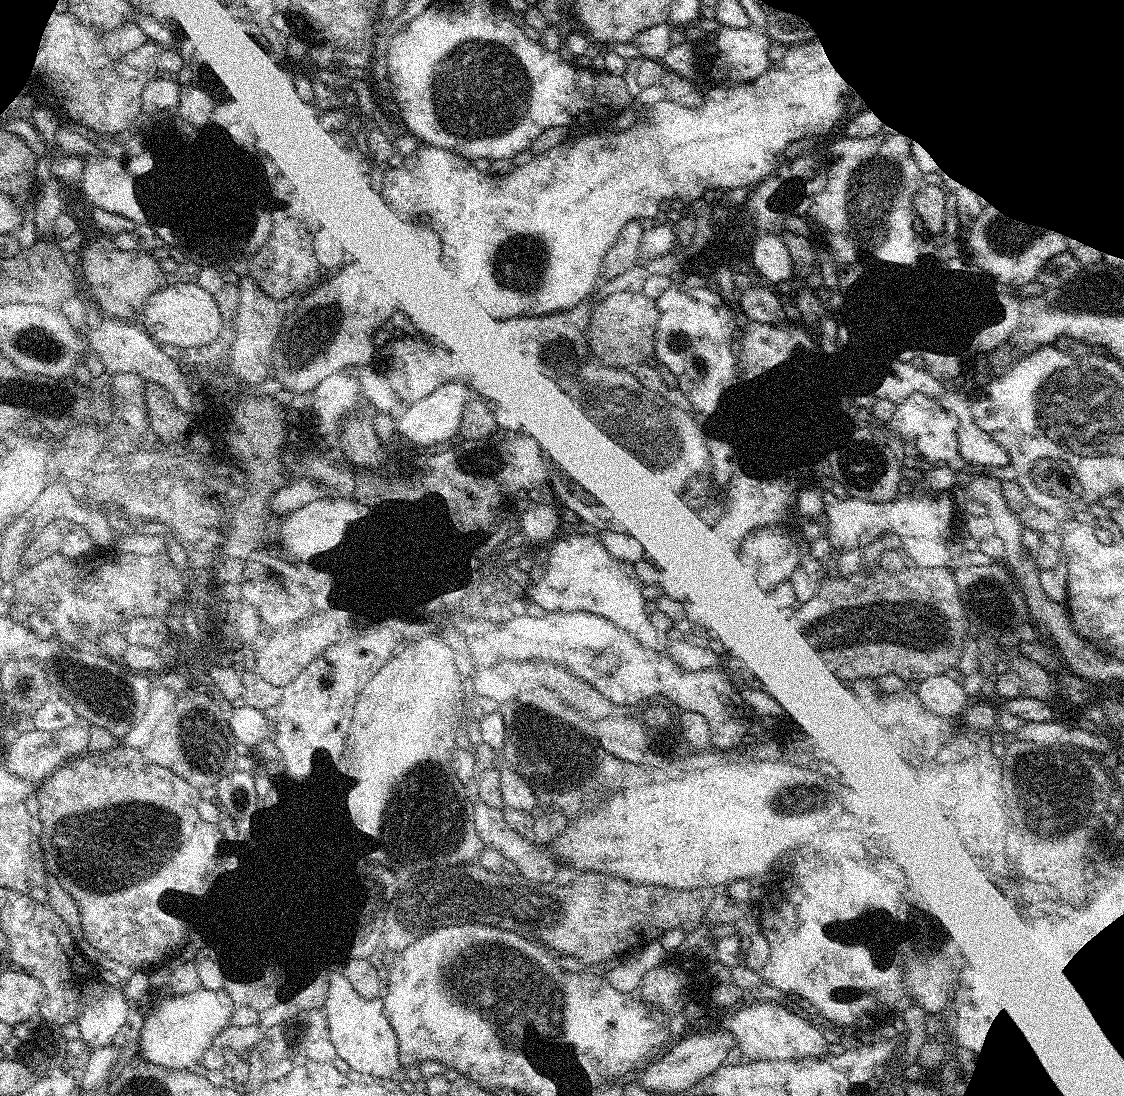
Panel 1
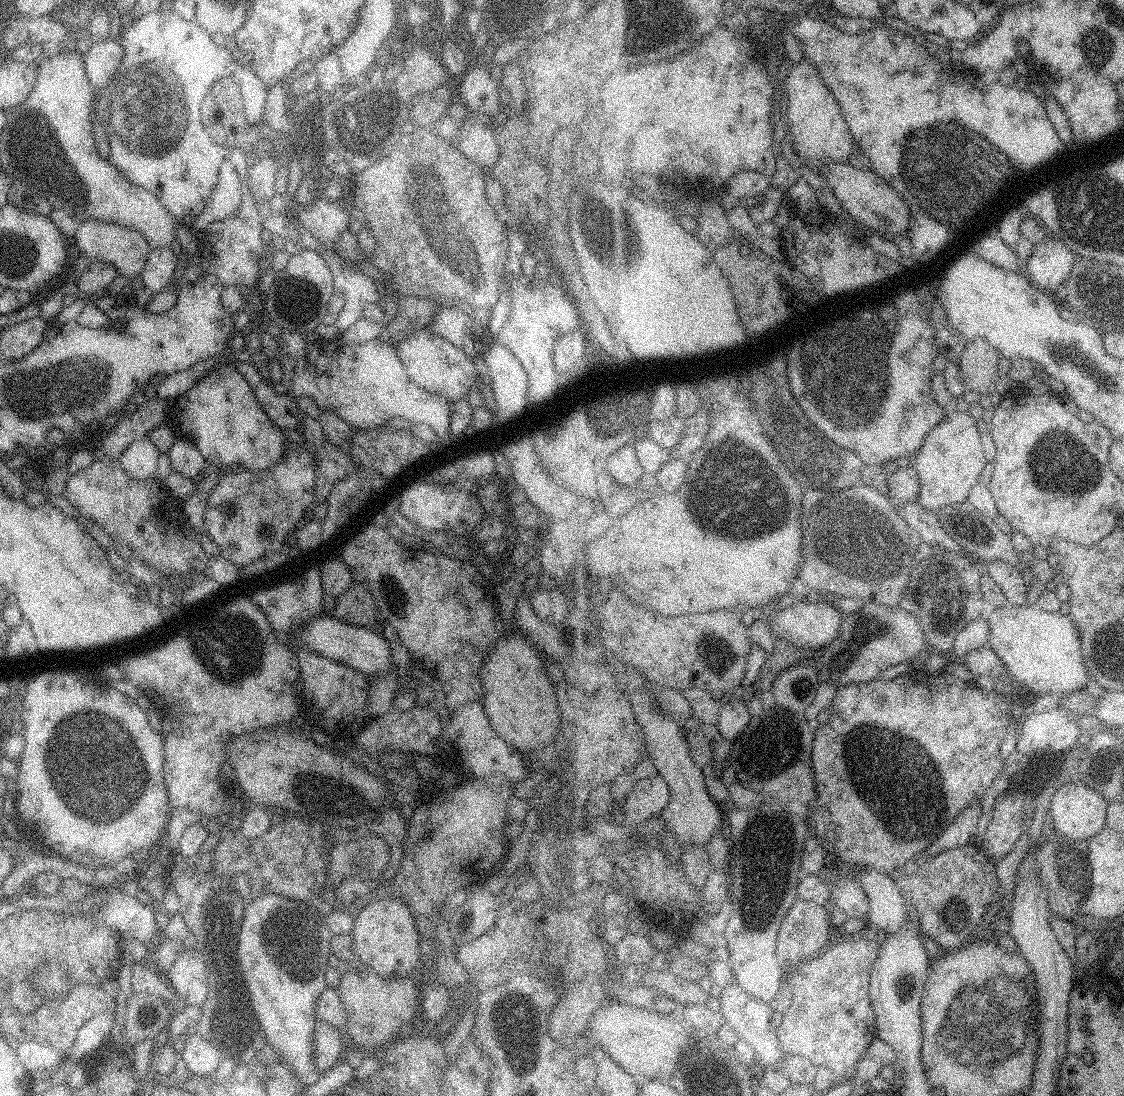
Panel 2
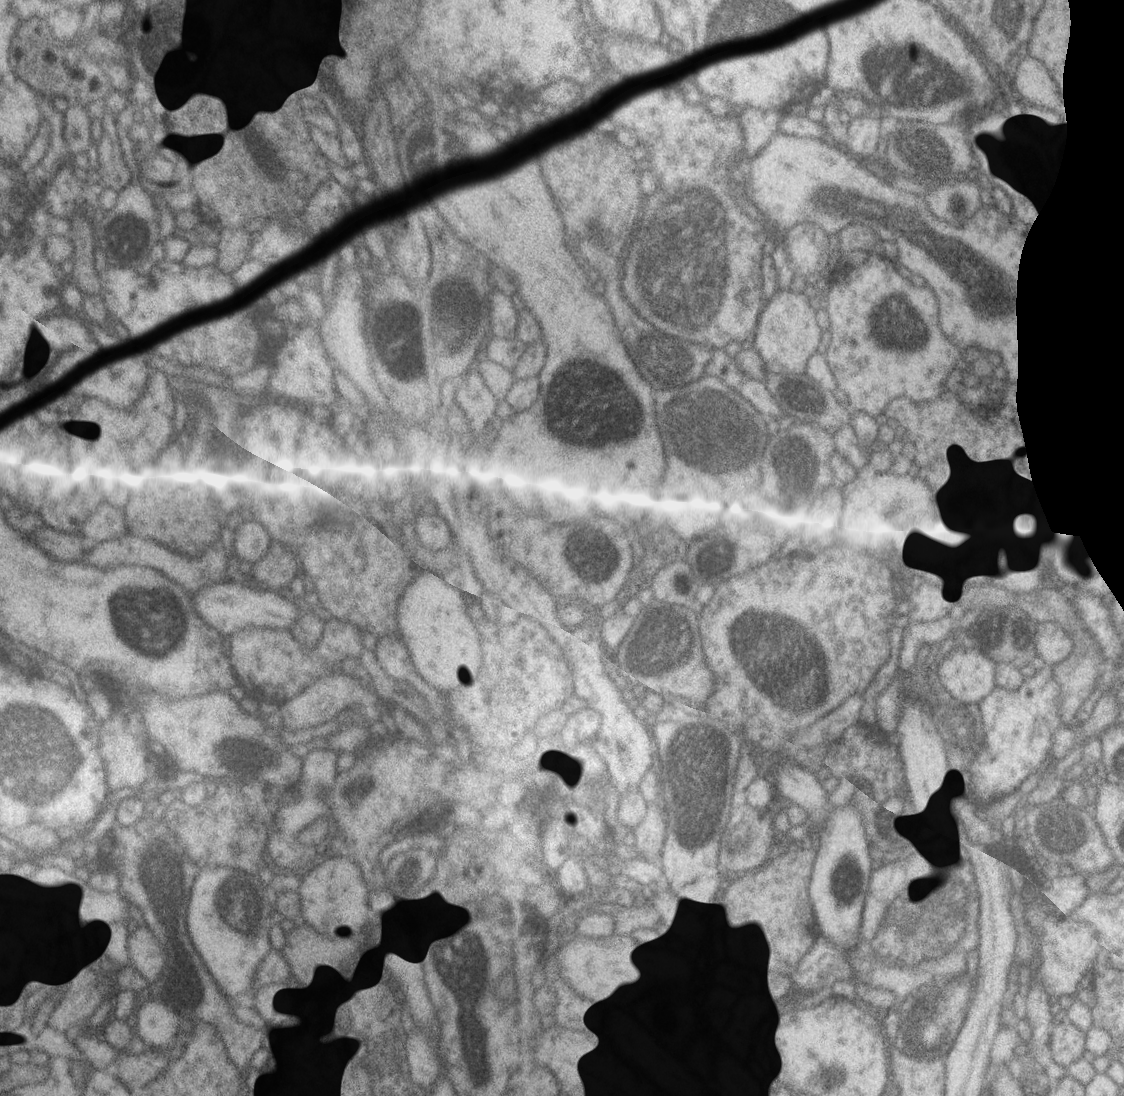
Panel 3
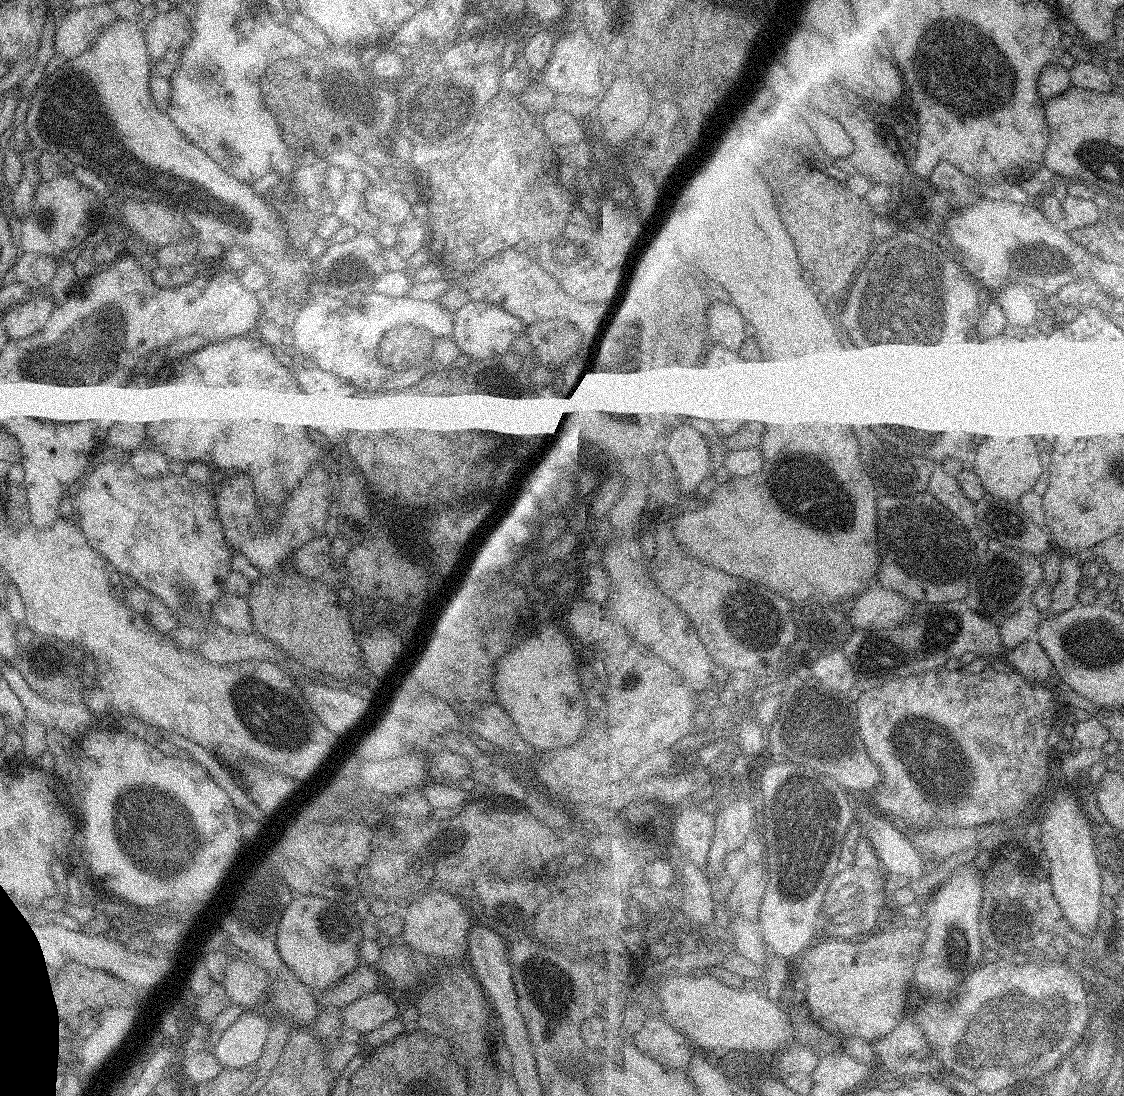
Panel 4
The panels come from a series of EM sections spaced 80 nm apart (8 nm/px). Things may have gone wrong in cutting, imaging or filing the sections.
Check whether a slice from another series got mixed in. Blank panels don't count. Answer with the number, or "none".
none

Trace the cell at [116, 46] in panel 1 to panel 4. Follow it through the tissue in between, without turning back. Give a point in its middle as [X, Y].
[223, 1090]

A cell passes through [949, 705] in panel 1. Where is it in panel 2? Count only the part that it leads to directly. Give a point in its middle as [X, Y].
[476, 140]

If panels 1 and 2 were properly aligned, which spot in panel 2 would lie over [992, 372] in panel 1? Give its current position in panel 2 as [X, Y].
[149, 211]

